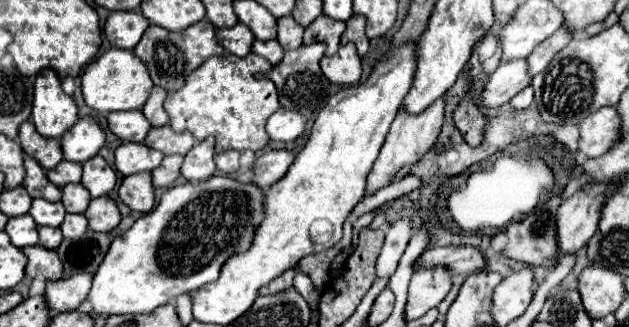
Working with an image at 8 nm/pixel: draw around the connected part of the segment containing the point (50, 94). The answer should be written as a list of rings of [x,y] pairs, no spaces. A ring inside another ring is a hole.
[[[42,70],[34,80],[32,122],[44,138],[62,138],[78,120],[78,108],[72,96],[60,88],[60,78],[54,70]]]

